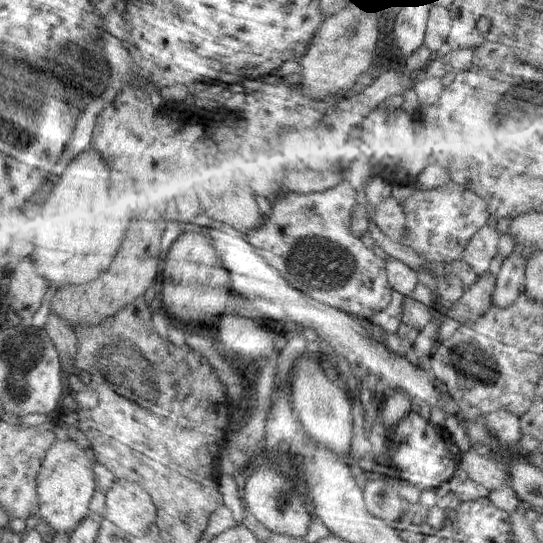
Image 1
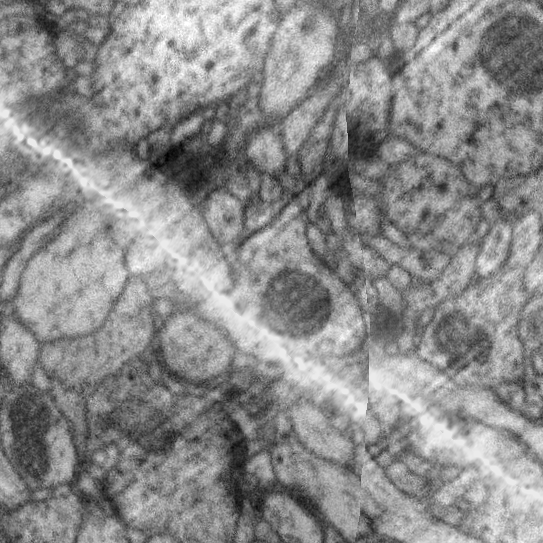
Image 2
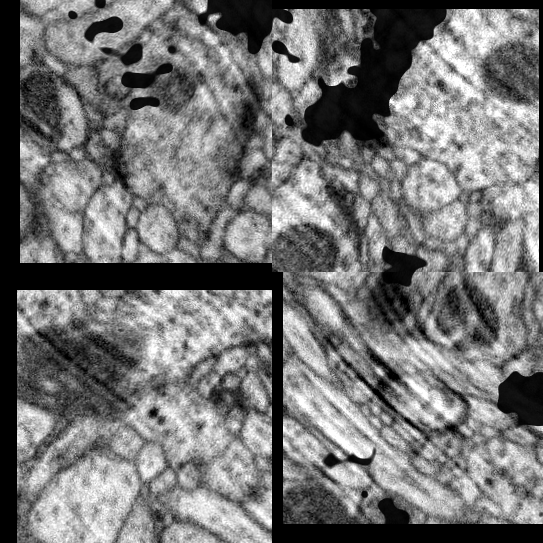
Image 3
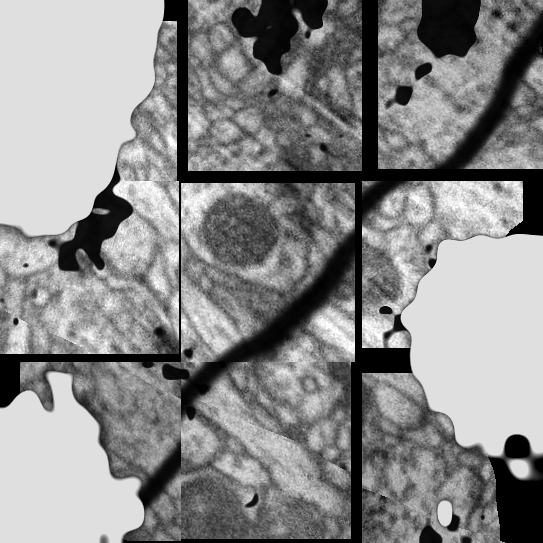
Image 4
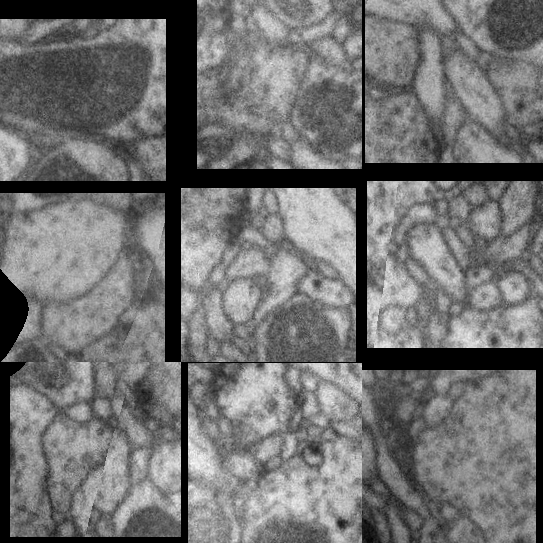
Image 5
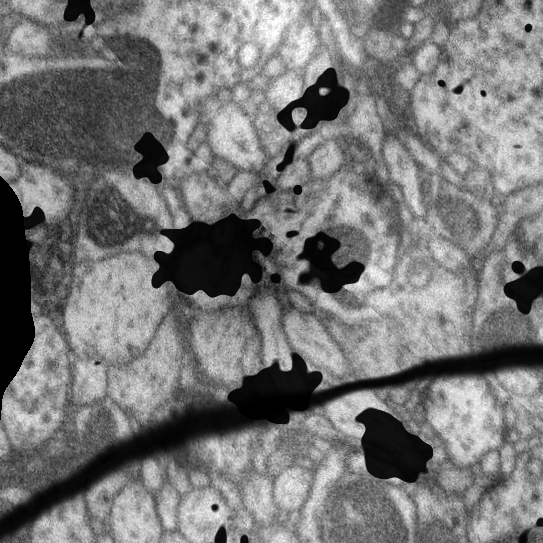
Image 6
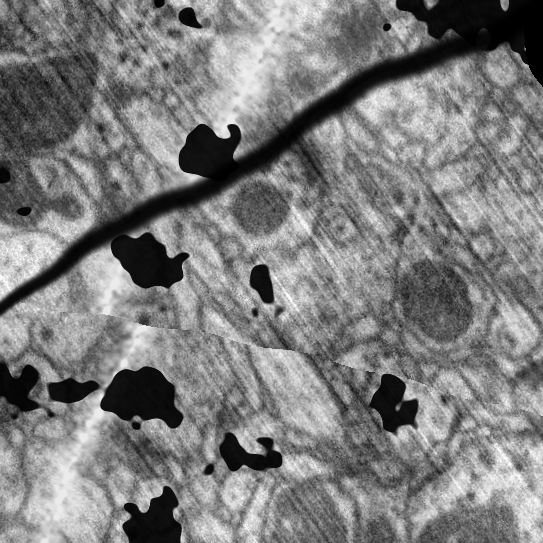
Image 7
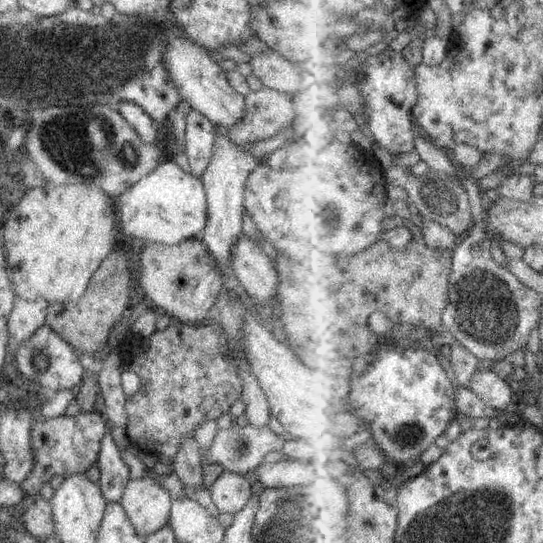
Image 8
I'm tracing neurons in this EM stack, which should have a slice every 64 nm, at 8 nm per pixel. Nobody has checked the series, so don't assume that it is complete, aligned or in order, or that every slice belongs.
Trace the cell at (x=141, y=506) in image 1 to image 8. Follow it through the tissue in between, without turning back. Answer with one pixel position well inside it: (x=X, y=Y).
(x=148, y=506)

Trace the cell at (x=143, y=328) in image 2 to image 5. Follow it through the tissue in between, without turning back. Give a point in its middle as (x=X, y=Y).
(x=73, y=326)

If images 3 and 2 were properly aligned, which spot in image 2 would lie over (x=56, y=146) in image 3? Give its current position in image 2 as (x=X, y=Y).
(x=46, y=483)

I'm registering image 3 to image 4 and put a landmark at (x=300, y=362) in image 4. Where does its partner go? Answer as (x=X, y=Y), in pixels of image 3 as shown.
(x=419, y=396)

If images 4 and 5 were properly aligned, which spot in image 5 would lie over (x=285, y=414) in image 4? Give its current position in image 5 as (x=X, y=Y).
(x=238, y=429)

